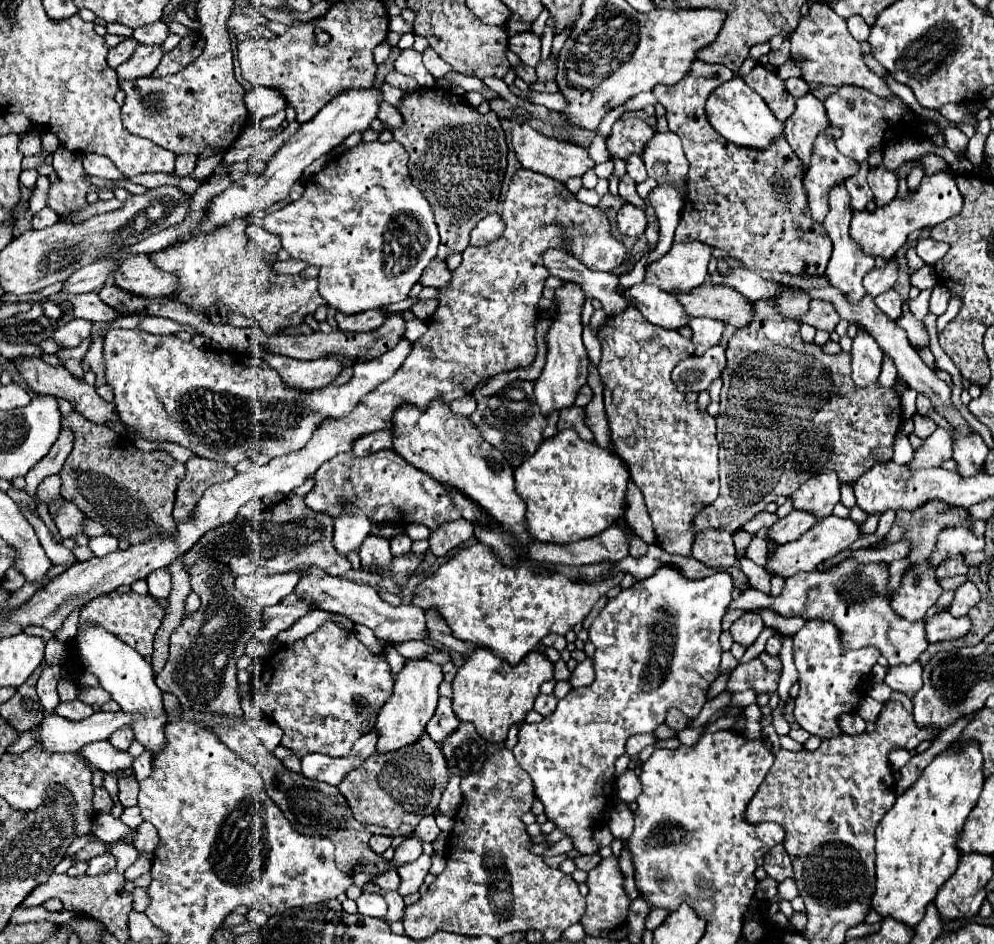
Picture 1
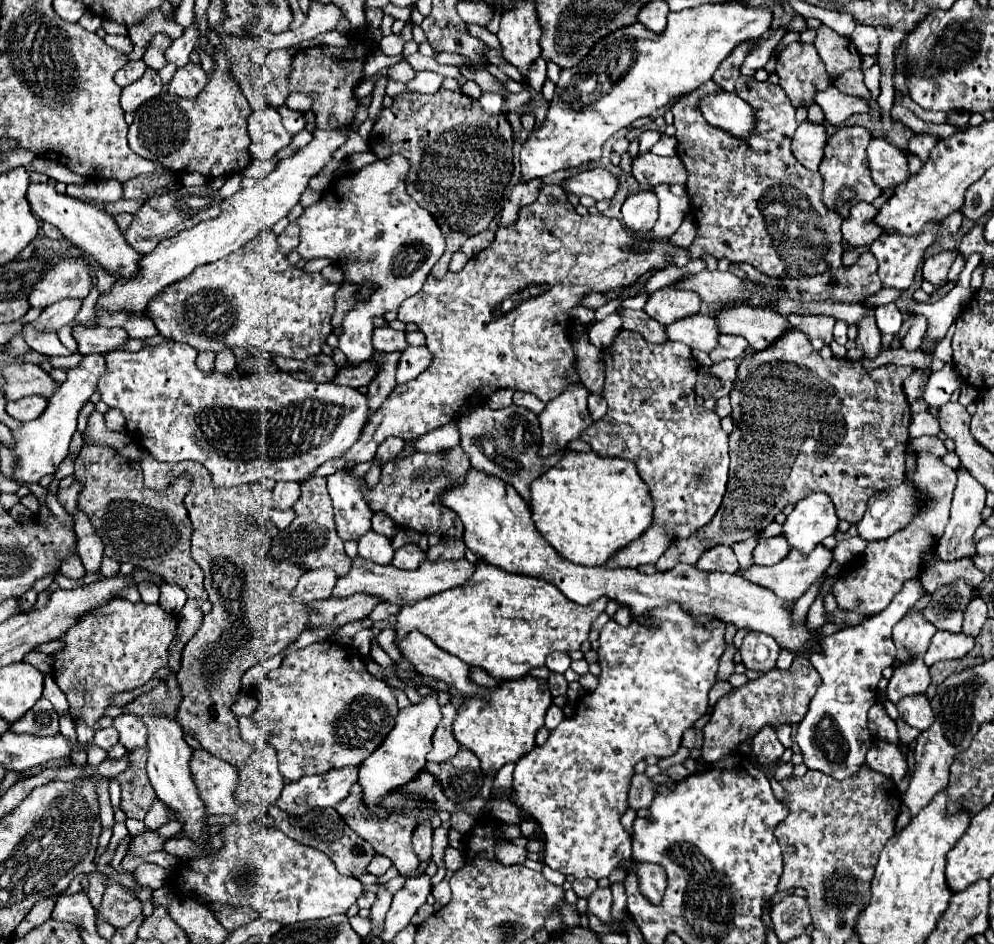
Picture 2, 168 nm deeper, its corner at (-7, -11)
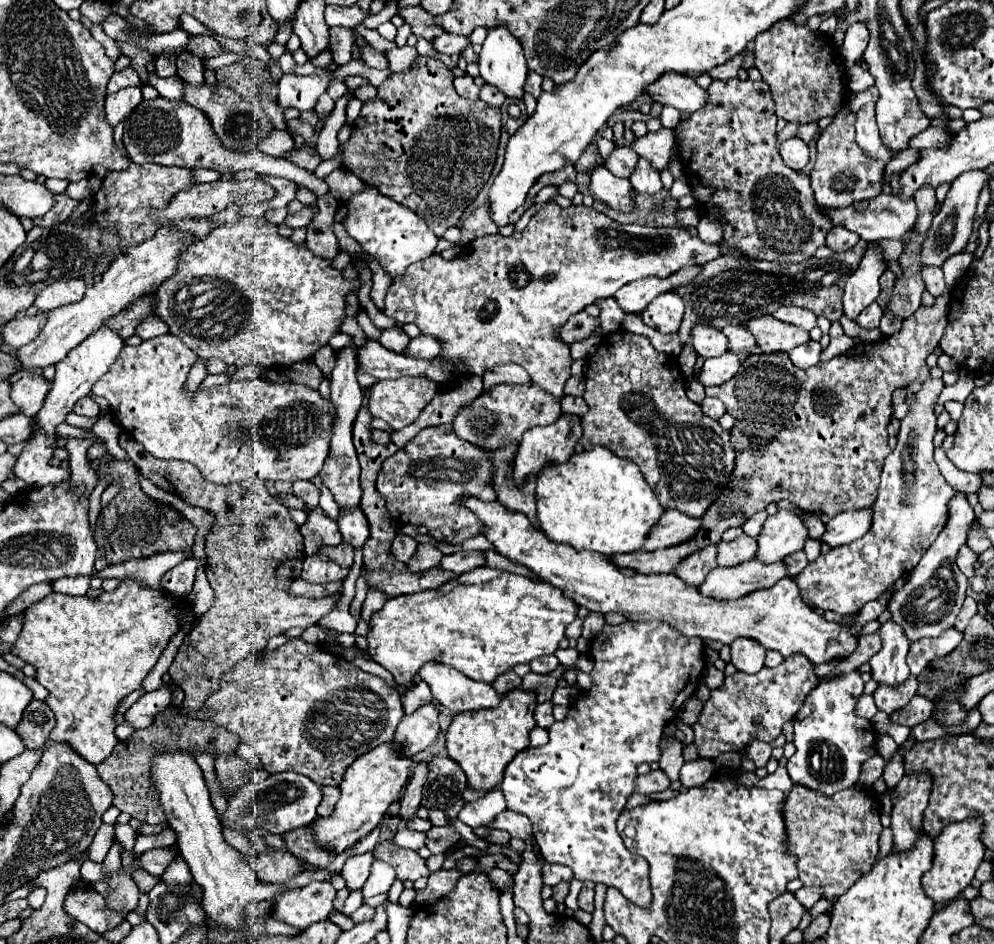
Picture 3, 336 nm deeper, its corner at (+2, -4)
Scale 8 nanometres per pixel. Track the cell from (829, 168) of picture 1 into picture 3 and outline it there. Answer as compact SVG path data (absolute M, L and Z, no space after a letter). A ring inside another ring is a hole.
M841 108L833 122L821 132L817 140L817 160L811 172L811 186L815 202L827 208L841 208L853 202L871 200L883 192L885 164L865 156L855 140L855 114L849 108Z

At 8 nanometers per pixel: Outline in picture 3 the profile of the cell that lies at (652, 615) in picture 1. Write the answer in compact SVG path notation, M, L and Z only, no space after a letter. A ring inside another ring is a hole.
M627 620L616 626L605 624L601 634L590 643L590 656L595 664L591 670L593 688L571 704L565 720L549 728L549 742L545 746L523 750L511 760L501 782L507 808L531 820L533 836L545 862L569 866L581 882L591 880L607 888L617 888L627 900L643 908L649 908L653 898L649 864L623 846L615 822L627 798L635 792L637 766L659 760L663 728L677 716L683 702L695 694L705 668L703 652L705 646L701 638L687 638L665 622Z

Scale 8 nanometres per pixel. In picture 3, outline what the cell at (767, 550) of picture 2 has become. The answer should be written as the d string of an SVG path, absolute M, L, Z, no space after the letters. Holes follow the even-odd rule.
M739 536L731 542L717 544L717 566L737 566L741 562L753 560L757 552L757 542L751 536Z

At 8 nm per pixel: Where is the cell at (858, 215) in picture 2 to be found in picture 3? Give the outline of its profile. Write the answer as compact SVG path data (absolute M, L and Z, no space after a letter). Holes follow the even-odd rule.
M835 226L829 230L825 246L831 248L833 252L845 252L845 250L853 248L857 244L857 240L859 240L859 236L855 232L845 230L843 226Z

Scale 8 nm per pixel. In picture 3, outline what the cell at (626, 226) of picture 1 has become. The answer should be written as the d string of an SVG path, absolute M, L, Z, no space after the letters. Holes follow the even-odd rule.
M639 158L637 168L633 170L633 176L629 176L629 180L631 180L633 188L639 194L655 194L655 192L659 192L663 188L661 178L659 178L659 172L645 158Z

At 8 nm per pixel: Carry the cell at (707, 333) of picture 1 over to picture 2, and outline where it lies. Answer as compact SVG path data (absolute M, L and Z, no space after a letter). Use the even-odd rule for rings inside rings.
M720 335L718 347L714 347L714 351L710 351L710 359L714 363L718 363L722 359L738 359L746 351L746 347L748 347L746 339L742 339L738 335Z

